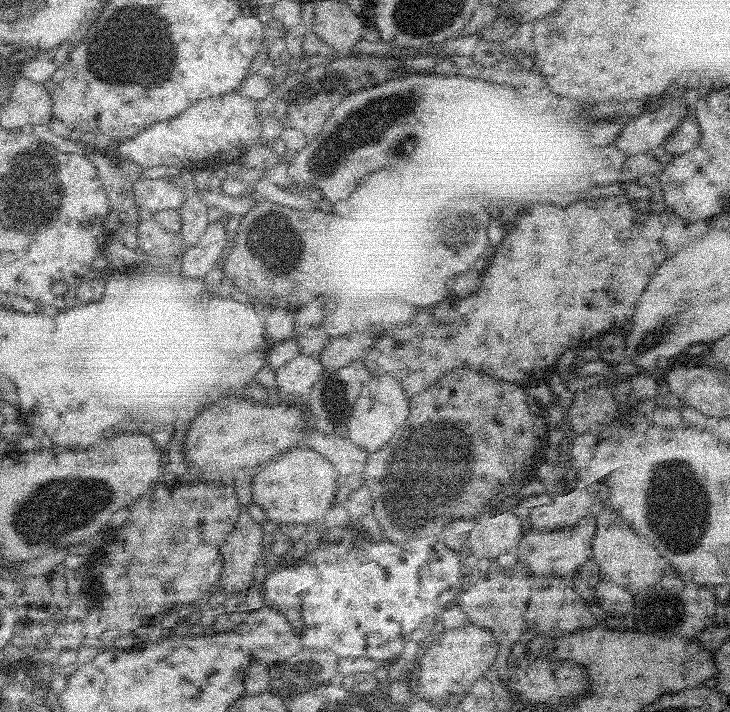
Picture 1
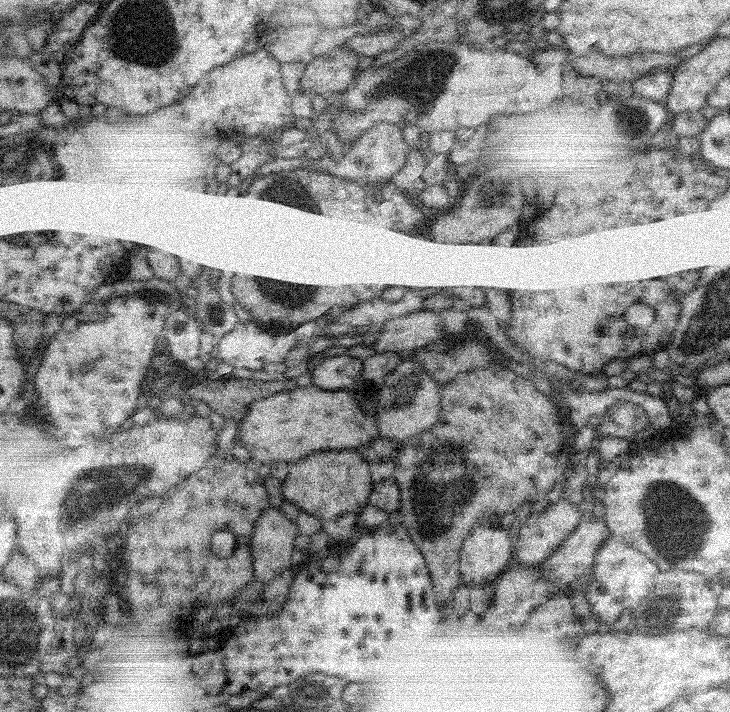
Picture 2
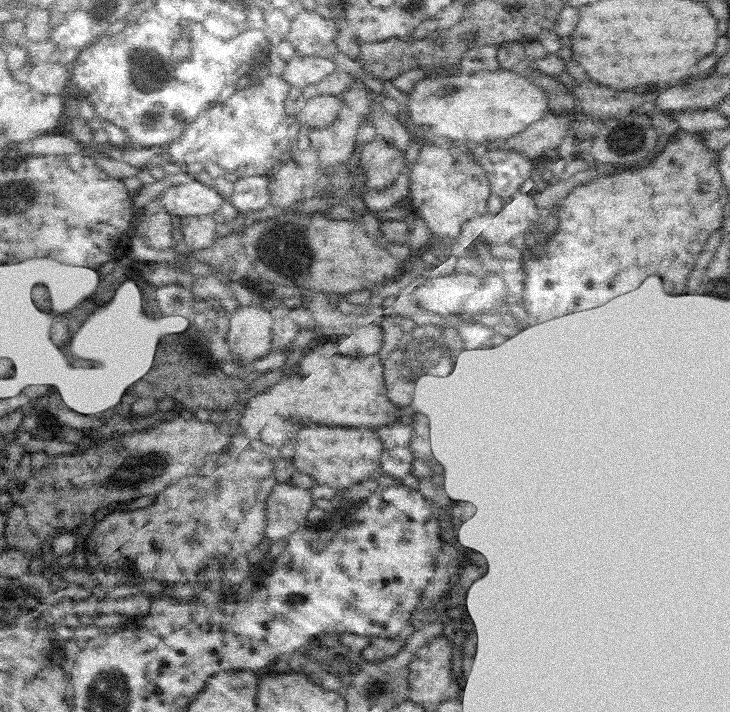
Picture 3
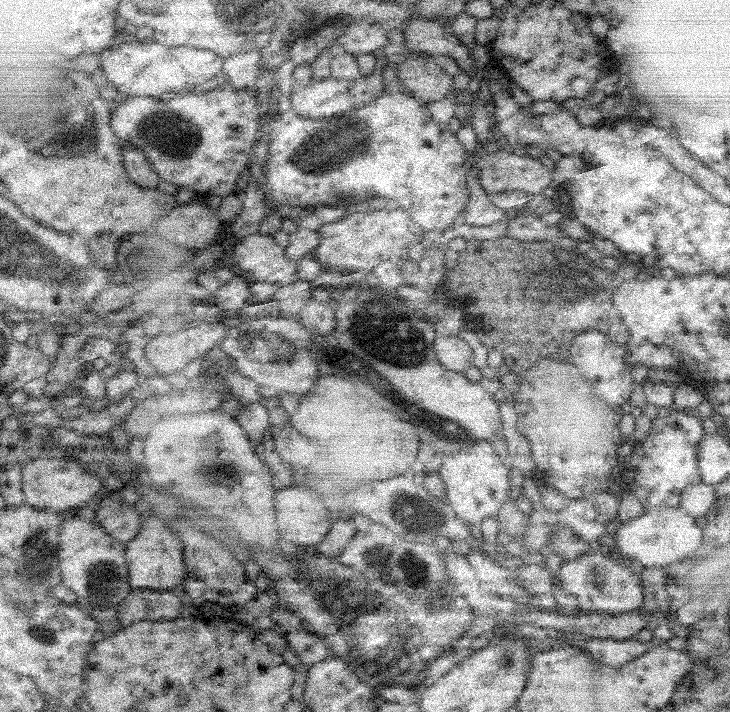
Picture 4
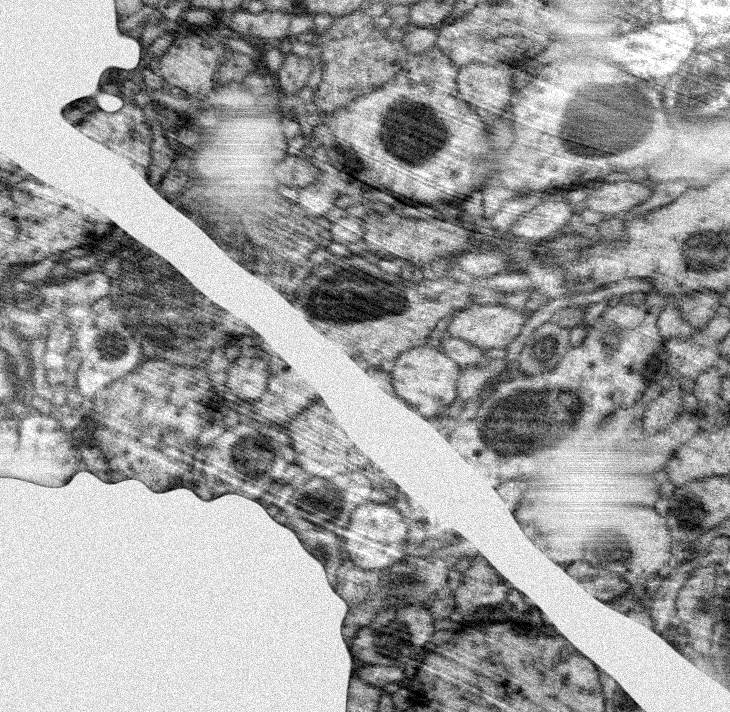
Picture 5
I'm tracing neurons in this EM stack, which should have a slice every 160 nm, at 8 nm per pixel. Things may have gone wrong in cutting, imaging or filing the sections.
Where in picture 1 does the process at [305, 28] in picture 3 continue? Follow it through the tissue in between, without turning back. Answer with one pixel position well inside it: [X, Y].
[334, 24]

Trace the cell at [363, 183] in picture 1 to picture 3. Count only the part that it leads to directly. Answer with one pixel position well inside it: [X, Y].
[384, 162]

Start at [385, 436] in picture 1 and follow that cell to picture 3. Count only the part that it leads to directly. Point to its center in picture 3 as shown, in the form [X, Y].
[418, 369]

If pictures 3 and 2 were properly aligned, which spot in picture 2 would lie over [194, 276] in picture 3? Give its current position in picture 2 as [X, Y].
[197, 300]

